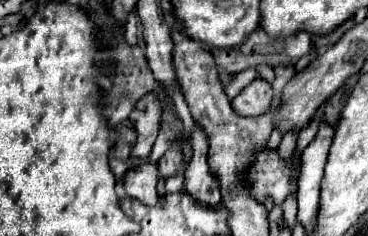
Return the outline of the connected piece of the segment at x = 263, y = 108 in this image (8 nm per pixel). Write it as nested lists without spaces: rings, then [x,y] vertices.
[[[254,79],[232,99],[232,109],[242,117],[258,117],[270,109],[270,101],[272,101],[270,83],[266,83],[264,79]]]

